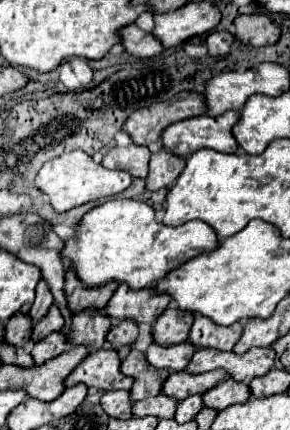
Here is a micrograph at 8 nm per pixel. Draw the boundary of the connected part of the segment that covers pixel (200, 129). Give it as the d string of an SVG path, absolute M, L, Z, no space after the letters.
M225 112L221 116L197 116L185 122L175 122L165 128L161 142L177 156L189 156L201 148L213 148L217 152L233 154L239 152L237 140L233 138L233 126L239 112Z

